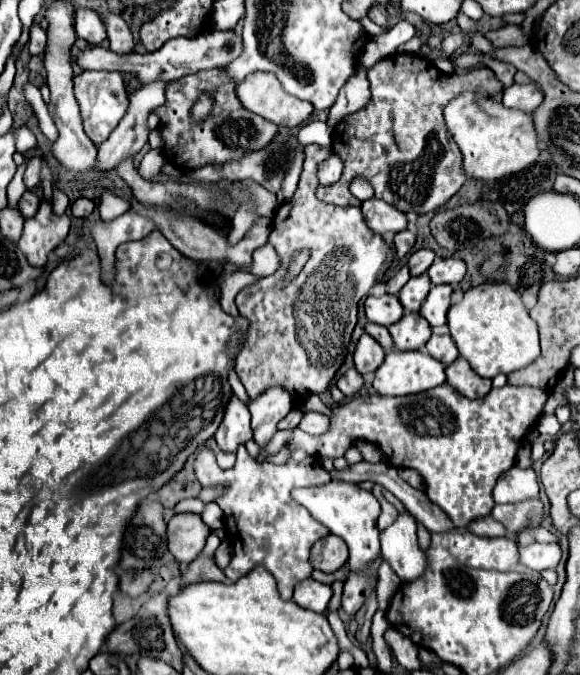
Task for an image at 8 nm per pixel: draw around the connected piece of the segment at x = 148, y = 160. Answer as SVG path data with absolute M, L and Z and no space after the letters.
M151 149L139 163L139 175L145 177L145 181L155 181L161 175L161 167L165 165L165 157L159 149Z

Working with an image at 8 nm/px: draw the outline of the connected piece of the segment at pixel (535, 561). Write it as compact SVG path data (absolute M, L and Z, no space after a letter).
M533 543L529 547L521 547L521 563L535 571L555 569L561 561L561 547L557 543Z

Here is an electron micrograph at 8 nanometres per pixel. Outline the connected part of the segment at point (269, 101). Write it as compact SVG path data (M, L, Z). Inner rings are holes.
M273 73L249 75L237 85L237 97L251 113L291 129L305 123L313 113L313 105L285 93Z

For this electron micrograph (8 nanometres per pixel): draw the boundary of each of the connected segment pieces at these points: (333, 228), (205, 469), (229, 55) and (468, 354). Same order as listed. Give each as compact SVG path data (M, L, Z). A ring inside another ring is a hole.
M309 145L309 147L305 147L305 155L307 157L305 157L305 165L303 165L303 173L301 173L297 191L291 197L291 201L277 207L277 211L273 215L273 229L267 239L267 243L271 243L275 247L275 251L281 259L281 265L273 275L261 277L253 285L243 287L235 297L235 305L239 309L239 315L249 321L249 329L245 333L245 345L241 347L241 351L235 357L235 371L237 371L241 383L247 389L251 399L261 395L261 391L265 391L271 385L285 387L297 399L303 399L309 393L327 391L331 379L335 377L337 369L343 363L341 361L341 339L343 339L343 359L347 355L351 333L357 323L359 299L363 295L367 295L369 289L383 279L387 267L393 261L391 247L387 247L387 243L377 233L369 231L369 227L365 225L363 215L357 207L337 207L337 205L323 203L315 197L315 189L319 187L319 181L315 175L317 163L327 159L331 155L331 149L325 149L321 145ZM305 247L309 247L311 259L301 269L299 277L293 279L289 283L289 287L283 287L283 277L285 277L287 261L289 261L291 253L305 249ZM303 287L307 287L307 317L309 317L307 321L309 323L299 321L295 315L295 303L297 303Z
M245 445L237 447L237 461L231 469L219 469L215 453L209 447L203 447L195 459L195 475L203 487L225 483L225 495L217 499L225 515L225 531L235 541L235 553L231 563L225 567L229 581L237 581L253 567L263 565L275 579L281 599L289 601L293 587L311 577L309 553L315 541L329 535L325 525L313 521L309 511L293 501L291 491L295 487L319 487L331 481L329 473L319 465L319 459L305 455L305 451L291 451L291 459L285 465L276 465L267 461L255 461Z
M205 31L201 35L197 35L197 39L189 39L189 37L175 37L169 39L161 49L139 55L139 53L129 53L129 55L117 55L109 49L103 47L91 47L85 53L77 55L77 63L83 69L105 69L105 71L119 71L119 73L133 73L135 79L139 79L139 83L151 83L155 79L163 79L163 81L177 81L185 75L191 73L199 73L203 69L215 69L215 67L225 67L227 63L231 63L239 53L241 53L241 37L237 37L233 31L227 33L219 33L219 31Z
M483 283L471 287L459 303L449 307L446 325L432 328L427 353L443 365L451 365L461 355L477 375L493 379L499 373L507 375L533 363L539 355L539 333L517 291L505 283Z

